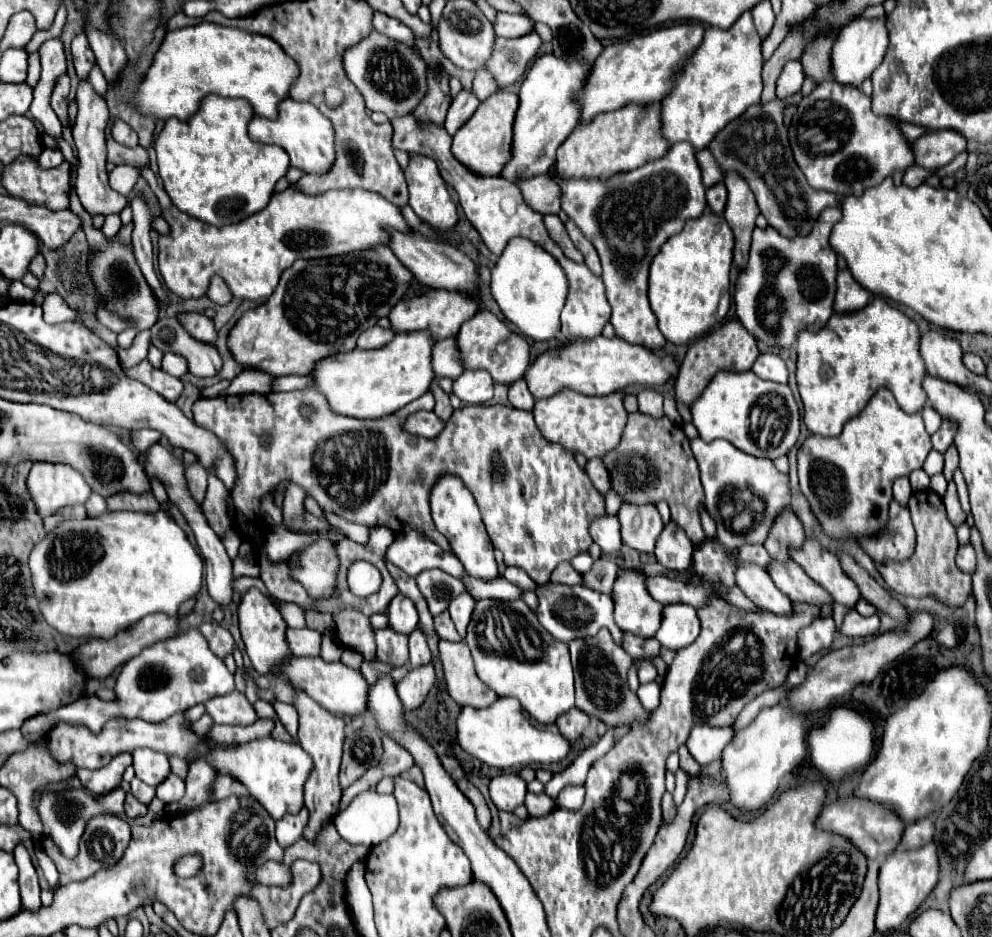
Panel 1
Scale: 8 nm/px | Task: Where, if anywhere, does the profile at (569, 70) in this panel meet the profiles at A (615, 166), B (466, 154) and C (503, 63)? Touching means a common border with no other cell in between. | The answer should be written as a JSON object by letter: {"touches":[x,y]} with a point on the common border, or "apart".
{"A":{"touches":[561,144]},"B":{"touches":[512,132]},"C":{"touches":[526,71]}}

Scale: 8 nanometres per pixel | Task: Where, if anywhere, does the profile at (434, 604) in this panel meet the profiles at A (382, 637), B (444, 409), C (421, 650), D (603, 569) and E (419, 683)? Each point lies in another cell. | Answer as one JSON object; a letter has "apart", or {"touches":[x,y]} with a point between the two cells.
{"A":"apart","B":"apart","C":"apart","D":"apart","E":"apart"}

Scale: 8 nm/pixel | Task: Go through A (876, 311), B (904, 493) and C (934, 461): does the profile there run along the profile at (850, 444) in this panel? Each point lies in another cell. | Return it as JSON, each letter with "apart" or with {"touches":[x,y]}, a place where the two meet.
{"A":{"touches":[865,406]},"B":{"touches":[893,484]},"C":{"touches":[925,458]}}

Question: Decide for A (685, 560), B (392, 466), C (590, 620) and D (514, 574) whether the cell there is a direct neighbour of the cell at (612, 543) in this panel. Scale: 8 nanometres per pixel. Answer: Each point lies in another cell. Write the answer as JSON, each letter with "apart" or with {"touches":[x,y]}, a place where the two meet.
{"A":"apart","B":{"touches":[590,527]},"C":"apart","D":"apart"}

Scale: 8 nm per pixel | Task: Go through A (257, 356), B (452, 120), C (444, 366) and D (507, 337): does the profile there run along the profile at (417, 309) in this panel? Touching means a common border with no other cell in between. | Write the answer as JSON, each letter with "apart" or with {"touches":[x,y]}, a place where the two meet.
{"A":{"touches":[392,307]},"B":"apart","C":{"touches":[445,338]},"D":{"touches":[464,321]}}

